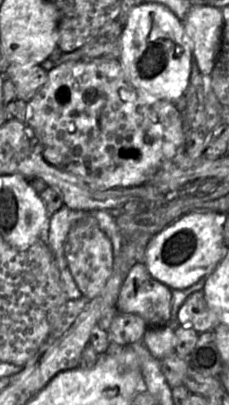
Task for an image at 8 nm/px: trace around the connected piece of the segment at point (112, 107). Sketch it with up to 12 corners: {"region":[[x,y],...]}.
{"region":[[118,59],[55,66],[26,124],[96,189],[184,151],[175,102]]}

